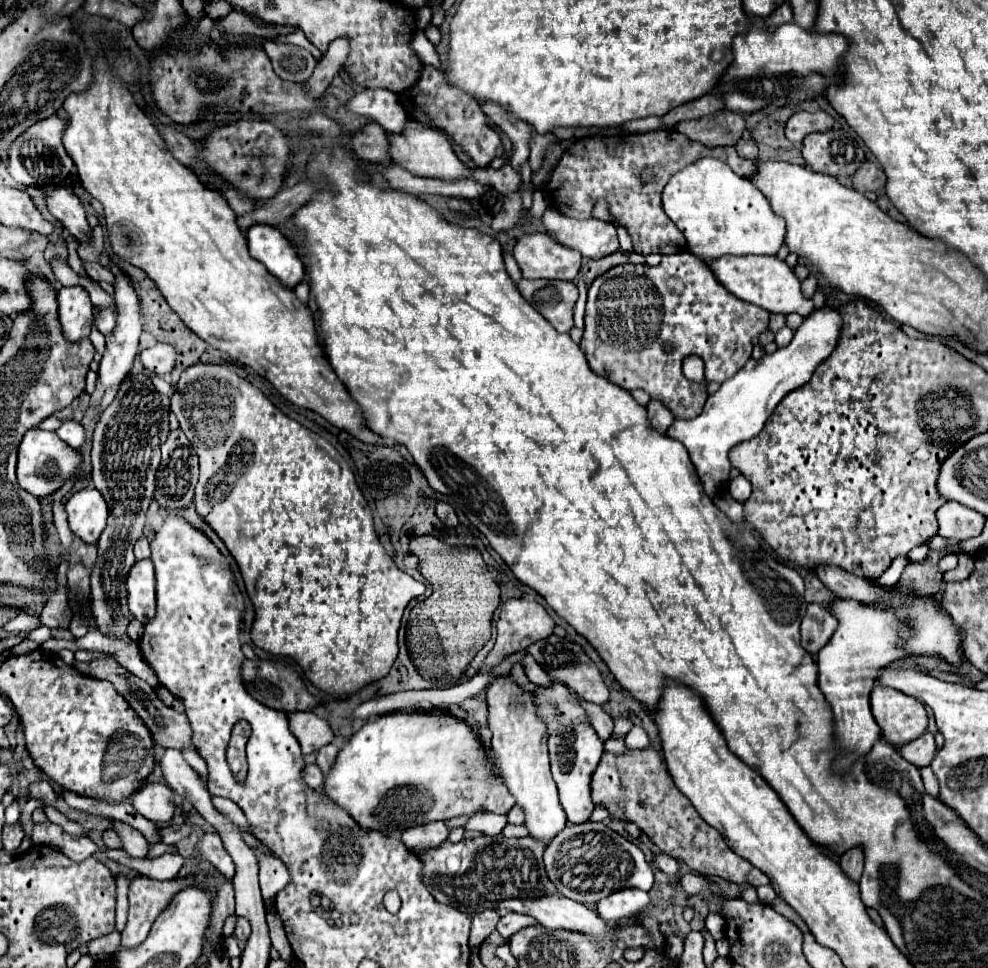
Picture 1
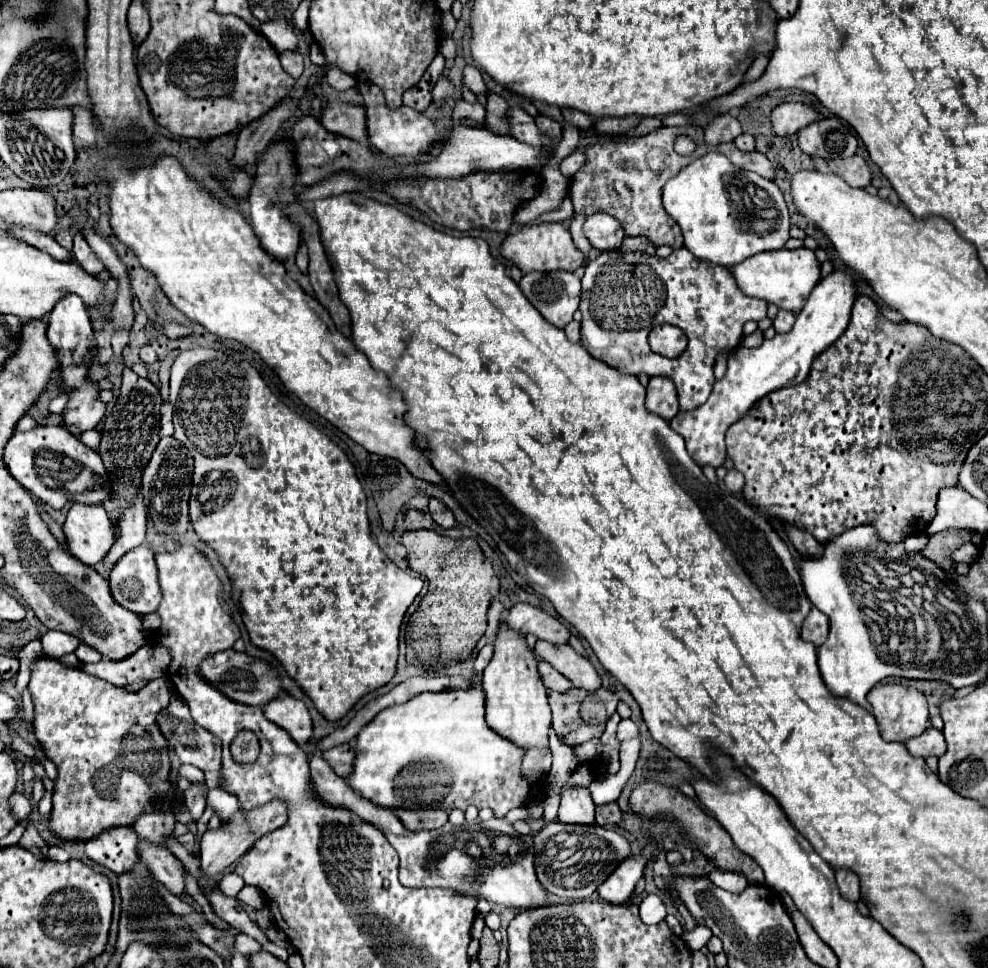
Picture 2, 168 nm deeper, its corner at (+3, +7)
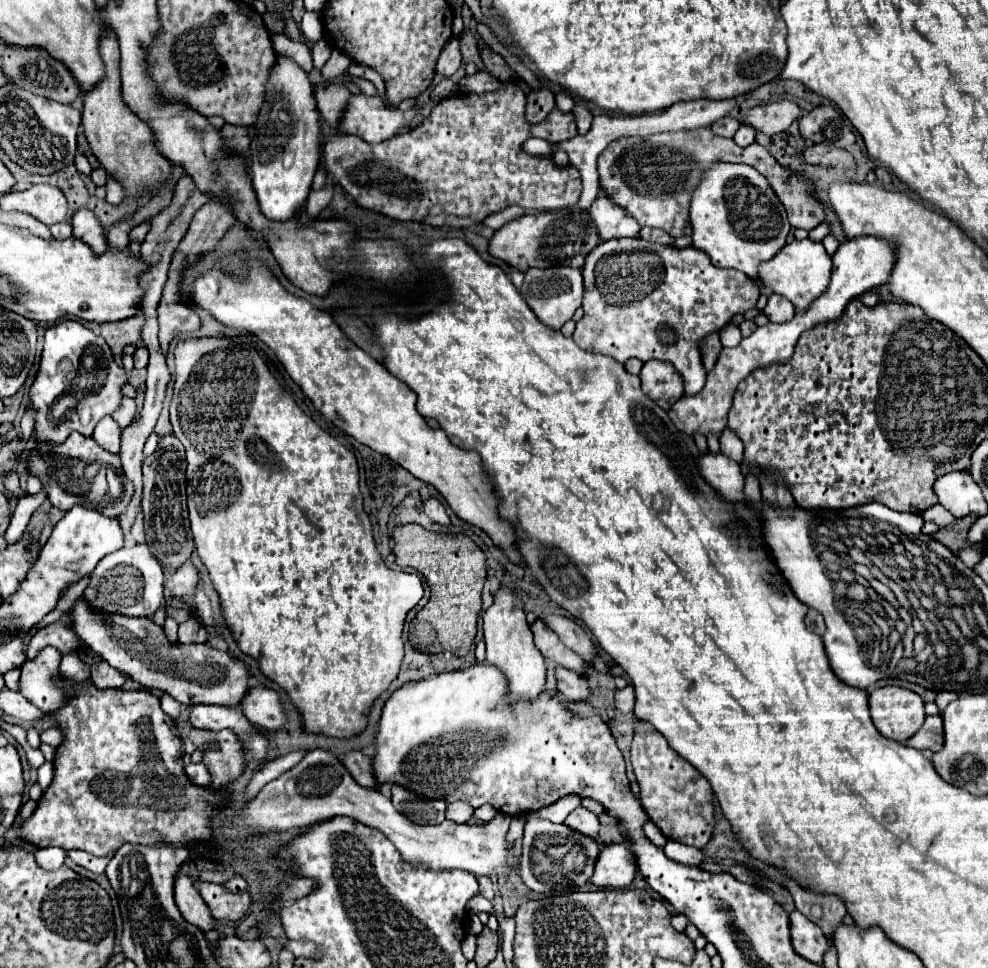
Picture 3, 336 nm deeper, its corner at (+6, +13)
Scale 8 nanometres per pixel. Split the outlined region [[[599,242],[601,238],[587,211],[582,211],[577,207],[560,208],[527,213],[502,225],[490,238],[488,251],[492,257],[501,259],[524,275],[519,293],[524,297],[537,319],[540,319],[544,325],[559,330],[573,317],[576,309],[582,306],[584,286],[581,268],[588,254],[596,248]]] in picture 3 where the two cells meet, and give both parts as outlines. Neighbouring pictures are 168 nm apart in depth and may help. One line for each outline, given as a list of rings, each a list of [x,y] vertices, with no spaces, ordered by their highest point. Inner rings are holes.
[[[577,207],[527,213],[502,225],[489,240],[488,251],[522,274],[530,268],[582,268],[586,257],[601,242],[587,211]]]
[[[566,266],[530,268],[524,275],[519,293],[524,297],[537,319],[552,329],[559,330],[582,306],[584,286],[581,268]]]

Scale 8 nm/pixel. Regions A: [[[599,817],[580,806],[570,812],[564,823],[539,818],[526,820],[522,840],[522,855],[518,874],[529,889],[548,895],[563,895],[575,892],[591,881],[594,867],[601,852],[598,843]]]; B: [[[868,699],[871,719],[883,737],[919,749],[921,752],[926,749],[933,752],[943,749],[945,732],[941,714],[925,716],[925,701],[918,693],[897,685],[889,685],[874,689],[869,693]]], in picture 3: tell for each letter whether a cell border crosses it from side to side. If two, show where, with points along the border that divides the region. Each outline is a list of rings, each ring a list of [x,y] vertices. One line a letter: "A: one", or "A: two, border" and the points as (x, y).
A: two, border (564, 824), (585, 835), (596, 838)
B: two, border (925, 716), (921, 726), (905, 743)

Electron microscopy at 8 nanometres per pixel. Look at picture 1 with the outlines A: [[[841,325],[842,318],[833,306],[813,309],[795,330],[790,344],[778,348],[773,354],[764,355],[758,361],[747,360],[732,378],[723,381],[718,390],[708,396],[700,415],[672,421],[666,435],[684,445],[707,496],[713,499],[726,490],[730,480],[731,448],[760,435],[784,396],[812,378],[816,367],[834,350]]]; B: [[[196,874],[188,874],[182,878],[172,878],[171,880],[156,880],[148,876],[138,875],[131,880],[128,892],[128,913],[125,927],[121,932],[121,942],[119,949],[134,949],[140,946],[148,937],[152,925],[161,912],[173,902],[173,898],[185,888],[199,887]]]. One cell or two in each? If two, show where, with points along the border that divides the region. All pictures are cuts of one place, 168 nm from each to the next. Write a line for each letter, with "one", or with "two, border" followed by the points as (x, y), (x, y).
A: one
B: one

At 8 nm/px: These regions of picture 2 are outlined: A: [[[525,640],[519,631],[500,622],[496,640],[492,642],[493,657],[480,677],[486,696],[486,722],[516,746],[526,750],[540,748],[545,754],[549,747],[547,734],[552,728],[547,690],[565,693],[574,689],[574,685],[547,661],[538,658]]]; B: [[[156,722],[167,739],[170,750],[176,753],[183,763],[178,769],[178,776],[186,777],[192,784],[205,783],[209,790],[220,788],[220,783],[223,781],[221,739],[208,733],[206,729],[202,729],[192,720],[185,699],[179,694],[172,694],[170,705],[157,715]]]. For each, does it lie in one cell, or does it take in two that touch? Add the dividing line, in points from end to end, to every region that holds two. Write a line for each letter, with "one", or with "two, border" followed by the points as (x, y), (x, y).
A: two, border (538, 658), (538, 673), (542, 683), (548, 689)
B: two, border (183, 764), (189, 763), (196, 766), (202, 772), (204, 782)

